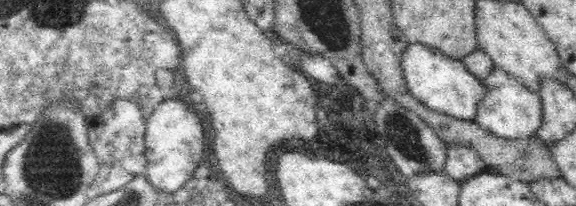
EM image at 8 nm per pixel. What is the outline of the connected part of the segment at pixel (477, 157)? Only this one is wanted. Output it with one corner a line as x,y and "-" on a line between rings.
443,140
445,144
445,172
457,182
477,176
487,168
487,162
471,142
463,140

